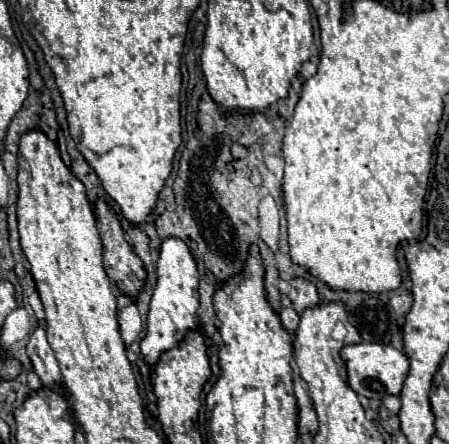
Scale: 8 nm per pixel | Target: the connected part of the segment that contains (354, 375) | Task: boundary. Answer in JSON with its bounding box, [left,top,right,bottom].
[341,343,409,399]

